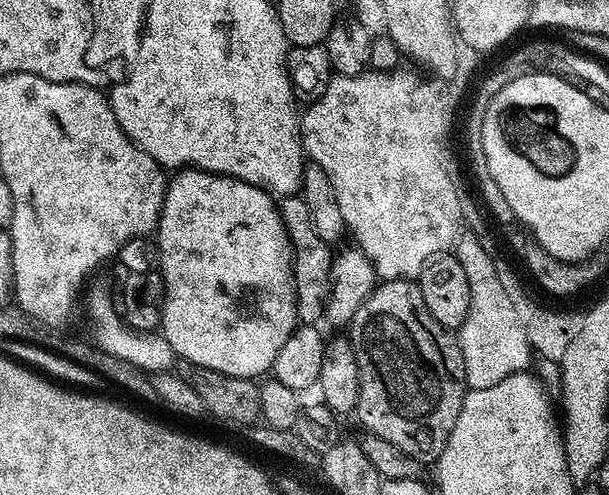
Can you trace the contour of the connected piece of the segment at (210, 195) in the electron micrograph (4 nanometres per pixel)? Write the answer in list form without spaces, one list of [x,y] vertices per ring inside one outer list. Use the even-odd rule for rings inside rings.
[[[183,168],[169,179],[166,188],[166,199],[160,212],[158,229],[156,231],[158,244],[158,264],[162,274],[162,286],[166,291],[160,297],[162,311],[162,324],[160,333],[162,337],[172,344],[175,355],[183,363],[212,368],[212,372],[224,372],[228,376],[258,380],[262,373],[273,371],[274,361],[280,353],[280,348],[288,341],[288,336],[299,326],[296,312],[296,284],[294,283],[294,253],[288,240],[288,232],[282,223],[275,199],[258,186],[248,184],[244,180],[229,178],[223,174],[206,174],[202,170]]]

